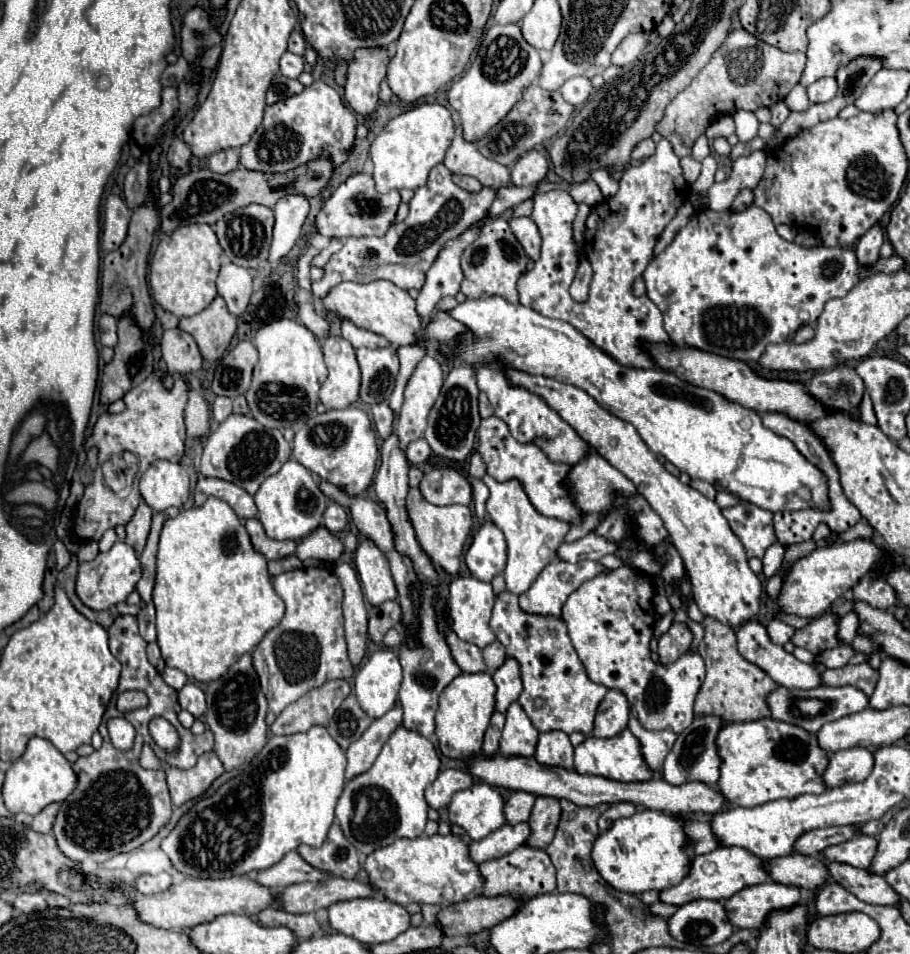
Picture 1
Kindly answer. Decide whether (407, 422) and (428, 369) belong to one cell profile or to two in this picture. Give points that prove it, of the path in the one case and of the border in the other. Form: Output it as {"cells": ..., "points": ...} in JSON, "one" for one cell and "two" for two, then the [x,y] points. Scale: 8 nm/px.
{"cells":"one","points":[[405,420],[426,387]]}

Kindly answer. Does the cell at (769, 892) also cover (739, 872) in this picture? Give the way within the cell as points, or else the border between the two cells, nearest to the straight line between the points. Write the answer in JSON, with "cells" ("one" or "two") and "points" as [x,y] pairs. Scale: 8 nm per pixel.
{"cells":"two","points":[[721,902],[730,898],[739,890],[747,888],[747,886],[759,885],[769,880]]}

